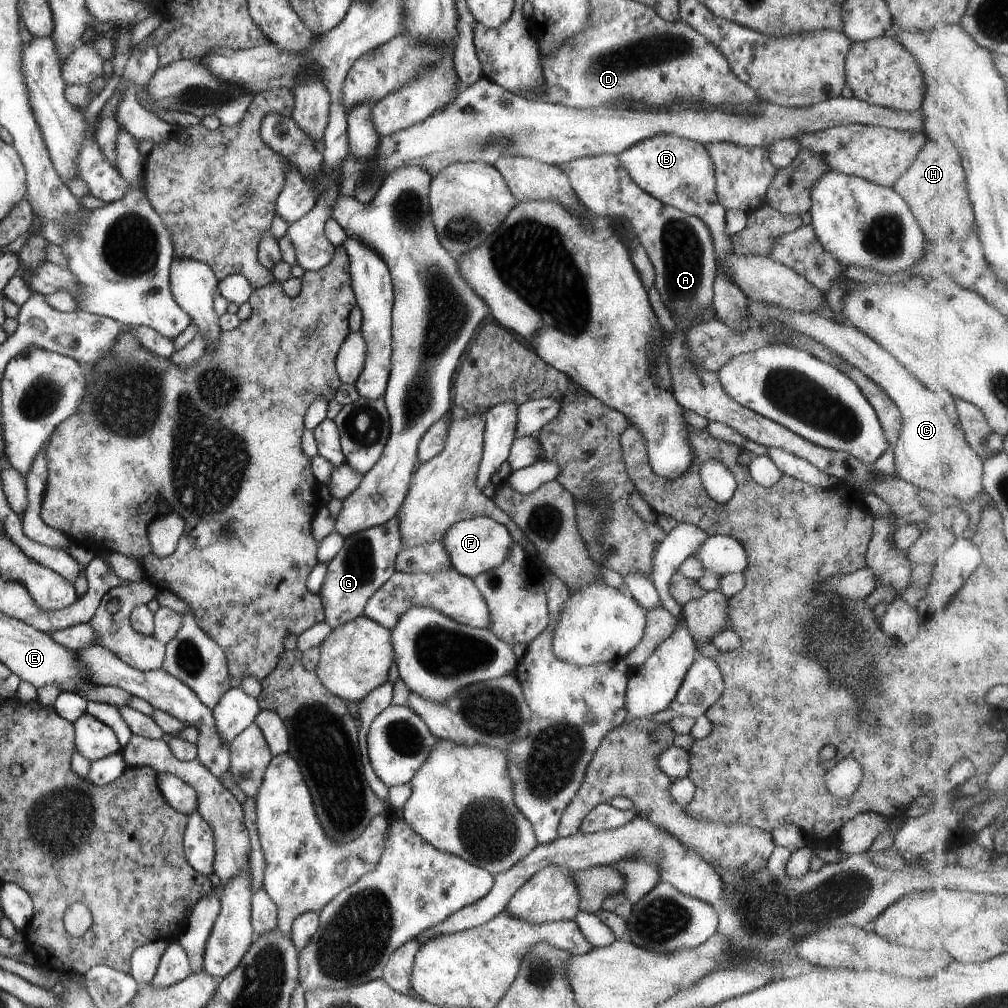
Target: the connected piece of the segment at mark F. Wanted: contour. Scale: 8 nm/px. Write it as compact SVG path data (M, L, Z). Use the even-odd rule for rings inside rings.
M481 516L461 520L449 526L442 538L441 542L449 555L451 568L470 579L485 570L493 570L501 566L501 562L505 562L505 556L509 554L509 548L513 544L512 536L505 526L501 526L491 518L481 518Z

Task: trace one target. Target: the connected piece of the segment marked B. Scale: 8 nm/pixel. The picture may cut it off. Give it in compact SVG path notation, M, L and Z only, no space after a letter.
M655 134L629 146L617 158L641 190L659 202L699 218L709 228L715 262L719 262L721 258L725 258L725 254L732 251L731 236L725 236L725 210L717 202L714 166L702 144L673 134Z

